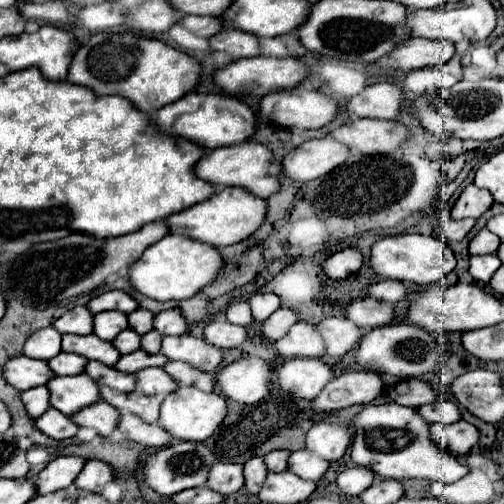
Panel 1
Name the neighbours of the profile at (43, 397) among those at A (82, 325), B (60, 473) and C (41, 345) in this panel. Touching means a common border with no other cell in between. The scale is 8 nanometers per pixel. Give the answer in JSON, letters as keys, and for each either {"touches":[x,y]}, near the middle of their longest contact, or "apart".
{"A":"apart","B":"apart","C":"apart"}

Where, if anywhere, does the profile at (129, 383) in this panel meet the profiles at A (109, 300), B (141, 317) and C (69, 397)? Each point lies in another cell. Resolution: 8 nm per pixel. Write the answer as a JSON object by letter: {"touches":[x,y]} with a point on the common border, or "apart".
{"A":"apart","B":"apart","C":{"touches":[91,377]}}

